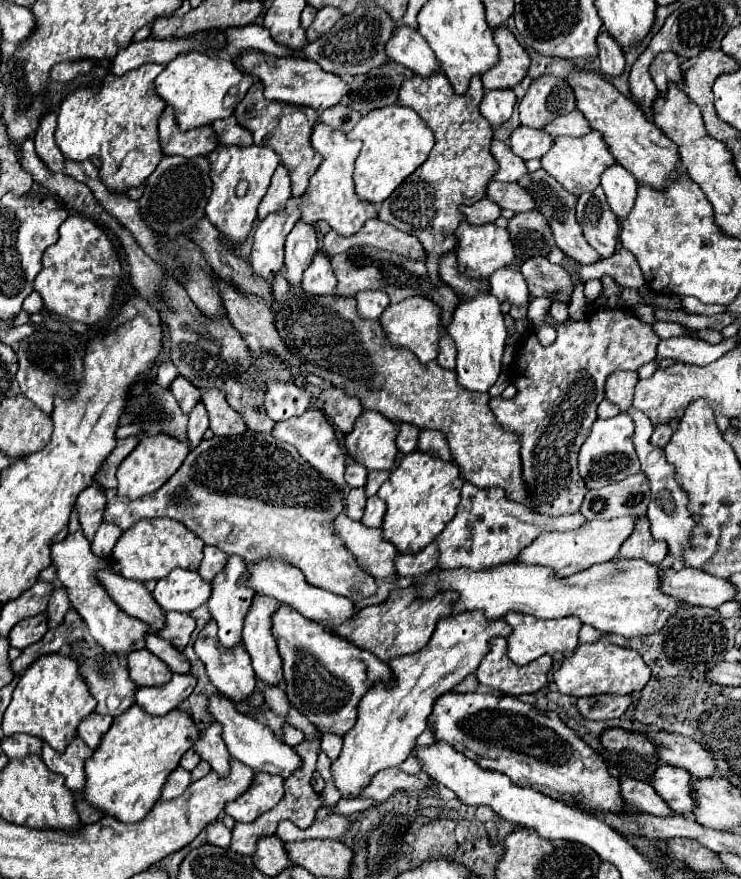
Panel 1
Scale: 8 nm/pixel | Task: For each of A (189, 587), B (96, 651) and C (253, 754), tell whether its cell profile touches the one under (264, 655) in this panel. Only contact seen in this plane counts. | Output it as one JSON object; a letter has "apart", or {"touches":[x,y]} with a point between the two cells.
{"A":"apart","B":"apart","C":"apart"}

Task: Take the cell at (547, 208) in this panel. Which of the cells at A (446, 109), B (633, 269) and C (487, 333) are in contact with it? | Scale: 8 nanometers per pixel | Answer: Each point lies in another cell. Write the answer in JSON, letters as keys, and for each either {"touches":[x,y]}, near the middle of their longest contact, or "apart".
{"A":"apart","B":{"touches":[589,264]},"C":"apart"}

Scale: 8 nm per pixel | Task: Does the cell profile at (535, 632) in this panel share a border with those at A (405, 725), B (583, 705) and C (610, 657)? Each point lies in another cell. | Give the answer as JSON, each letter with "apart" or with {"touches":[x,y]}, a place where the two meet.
{"A":{"touches":[510,626]},"B":"apart","C":{"touches":[572,651]}}

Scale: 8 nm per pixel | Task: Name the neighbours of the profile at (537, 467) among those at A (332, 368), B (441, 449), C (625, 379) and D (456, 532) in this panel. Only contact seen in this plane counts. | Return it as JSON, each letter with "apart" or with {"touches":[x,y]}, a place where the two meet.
{"A":{"touches":[519,449]},"B":"apart","C":{"touches":[613,372]},"D":{"touches":[551,516]}}

